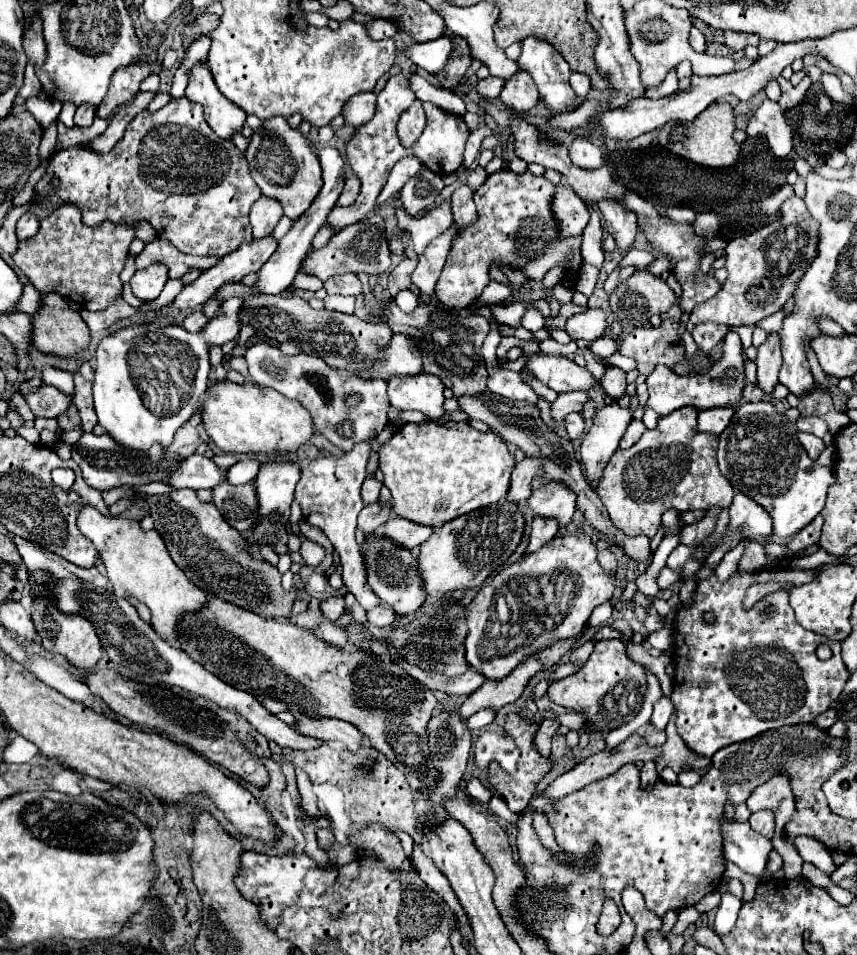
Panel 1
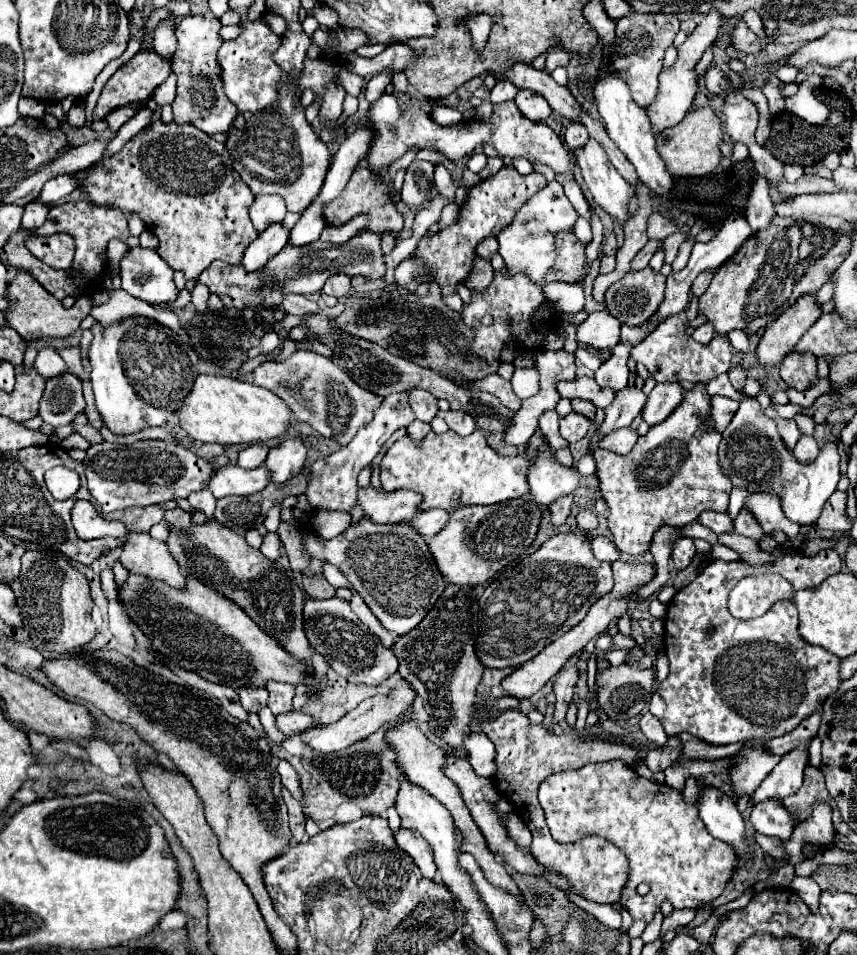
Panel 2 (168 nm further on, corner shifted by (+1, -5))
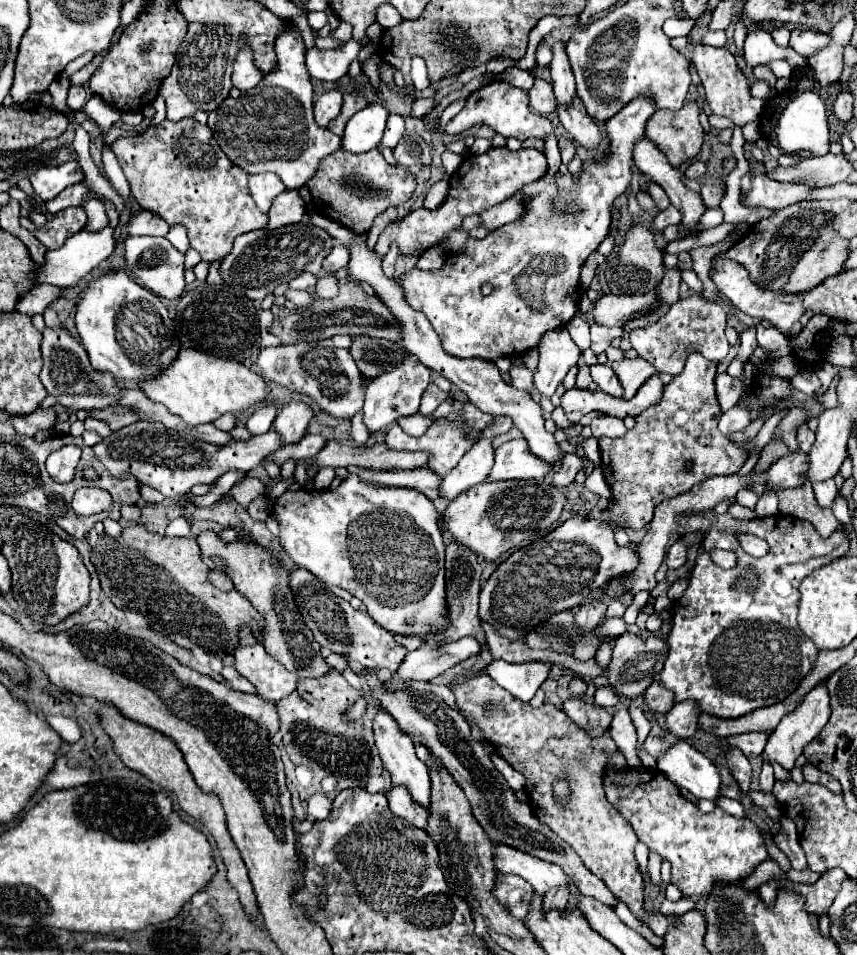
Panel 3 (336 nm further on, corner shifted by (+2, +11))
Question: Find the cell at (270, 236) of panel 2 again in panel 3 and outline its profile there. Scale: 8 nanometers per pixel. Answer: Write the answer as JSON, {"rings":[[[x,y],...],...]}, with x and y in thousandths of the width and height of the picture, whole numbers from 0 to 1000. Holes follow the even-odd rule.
{"rings":[[[331,199],[327,205],[320,207],[317,218],[313,222],[313,237],[315,241],[327,239],[327,237],[336,237],[336,235],[345,235],[355,228],[357,224],[357,214],[350,205],[348,199]]]}

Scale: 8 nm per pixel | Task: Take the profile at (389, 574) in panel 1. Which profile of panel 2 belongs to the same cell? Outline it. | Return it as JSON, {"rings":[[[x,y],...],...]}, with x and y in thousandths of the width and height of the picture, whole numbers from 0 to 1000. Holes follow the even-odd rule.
{"rings":[[[426,540],[419,551],[407,551],[389,565],[377,565],[354,551],[354,568],[363,580],[363,593],[356,601],[372,601],[377,588],[391,591],[421,622],[442,651],[461,666],[470,666],[484,658],[519,616],[519,607],[512,603],[496,565],[491,565],[491,561],[487,561],[475,549],[435,549]]]}

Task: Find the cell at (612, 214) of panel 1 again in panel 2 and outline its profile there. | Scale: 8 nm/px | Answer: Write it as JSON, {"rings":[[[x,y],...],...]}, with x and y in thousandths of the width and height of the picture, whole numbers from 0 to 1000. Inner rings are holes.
{"rings":[[[687,145],[683,155],[671,159],[671,165],[694,214],[727,237],[736,228],[734,209],[741,205],[736,193],[715,176],[706,157],[692,145]]]}

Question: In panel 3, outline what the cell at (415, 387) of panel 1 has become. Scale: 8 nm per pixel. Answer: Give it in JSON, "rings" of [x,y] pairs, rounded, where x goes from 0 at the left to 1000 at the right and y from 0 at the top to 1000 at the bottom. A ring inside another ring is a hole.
{"rings":[[[502,402],[502,406],[497,406],[497,410],[492,413],[492,423],[490,423],[490,434],[495,436],[502,436],[511,425],[513,421],[523,419],[525,413],[523,410],[513,410],[509,402]]]}

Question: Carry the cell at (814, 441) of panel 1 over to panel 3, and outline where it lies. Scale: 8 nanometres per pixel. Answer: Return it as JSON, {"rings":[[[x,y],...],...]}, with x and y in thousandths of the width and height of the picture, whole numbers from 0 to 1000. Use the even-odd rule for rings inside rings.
{"rings":[[[936,444],[933,450],[931,450],[931,465],[933,465],[933,471],[936,471],[936,473],[945,473],[950,461],[952,461],[950,452],[947,452],[940,444]]]}

